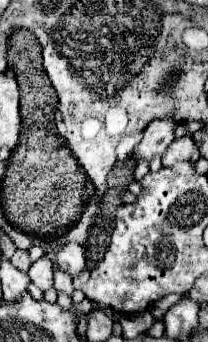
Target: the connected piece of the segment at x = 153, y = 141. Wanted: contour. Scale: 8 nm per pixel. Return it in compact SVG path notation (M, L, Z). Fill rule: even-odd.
M158 119L152 121L144 131L142 131L142 141L134 147L134 159L136 163L140 161L152 161L154 157L162 157L166 153L166 147L174 141L174 121L168 119Z

